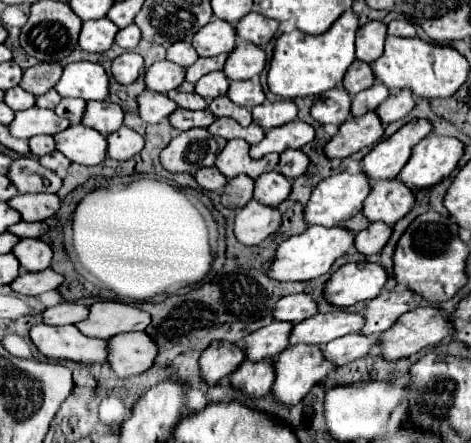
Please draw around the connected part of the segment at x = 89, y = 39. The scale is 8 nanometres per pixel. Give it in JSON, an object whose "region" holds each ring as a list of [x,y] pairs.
{"region":[[[108,18],[90,20],[90,22],[82,24],[78,44],[80,44],[80,48],[84,48],[88,52],[104,52],[112,46],[116,32],[118,32],[118,26],[114,22],[110,22]]]}

